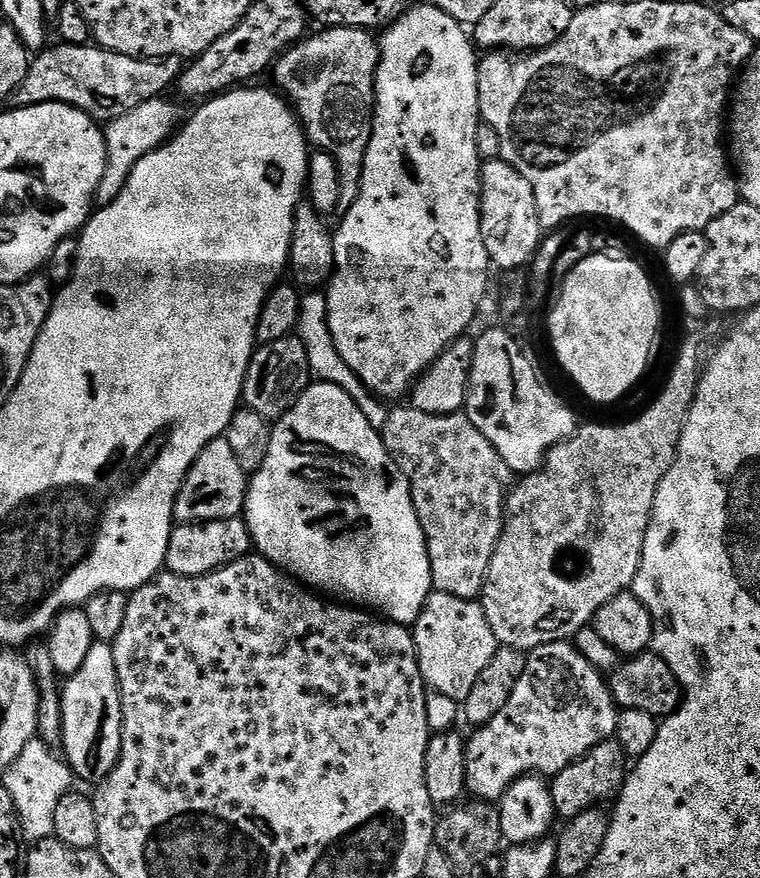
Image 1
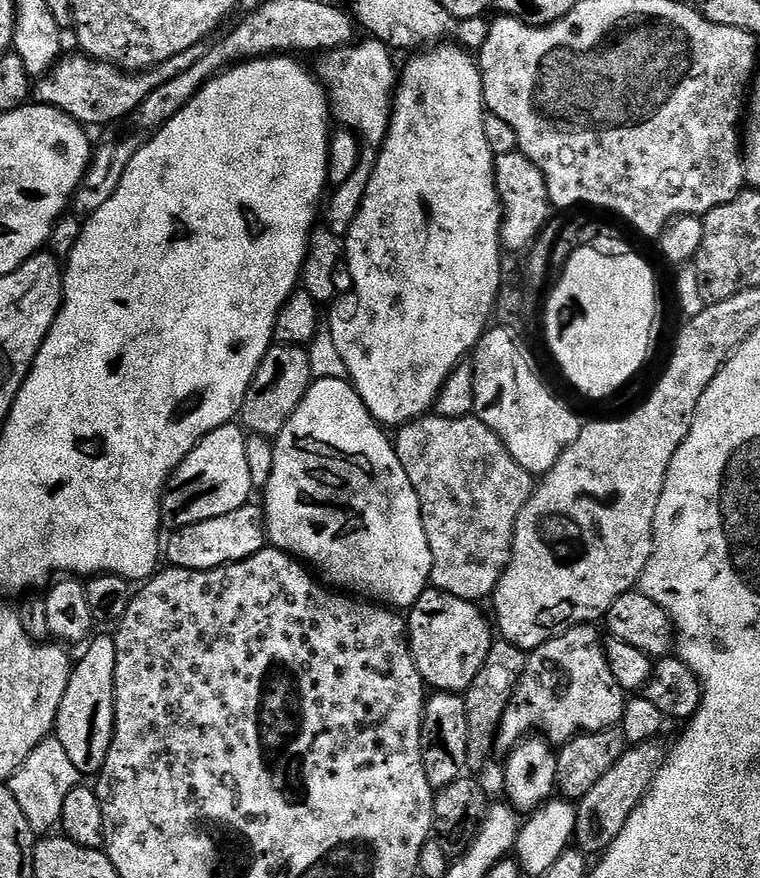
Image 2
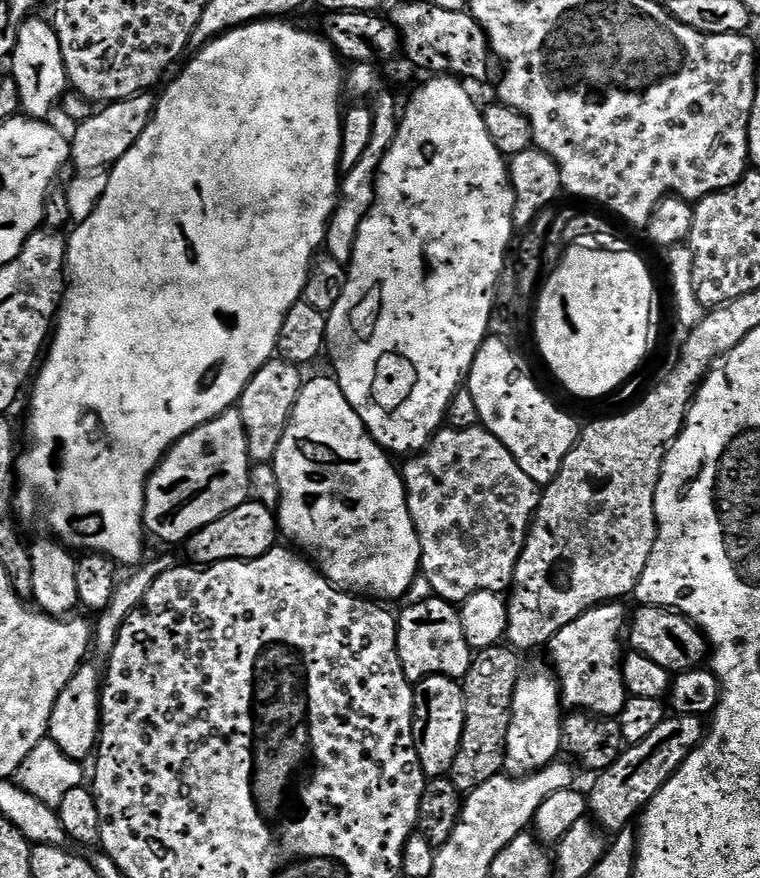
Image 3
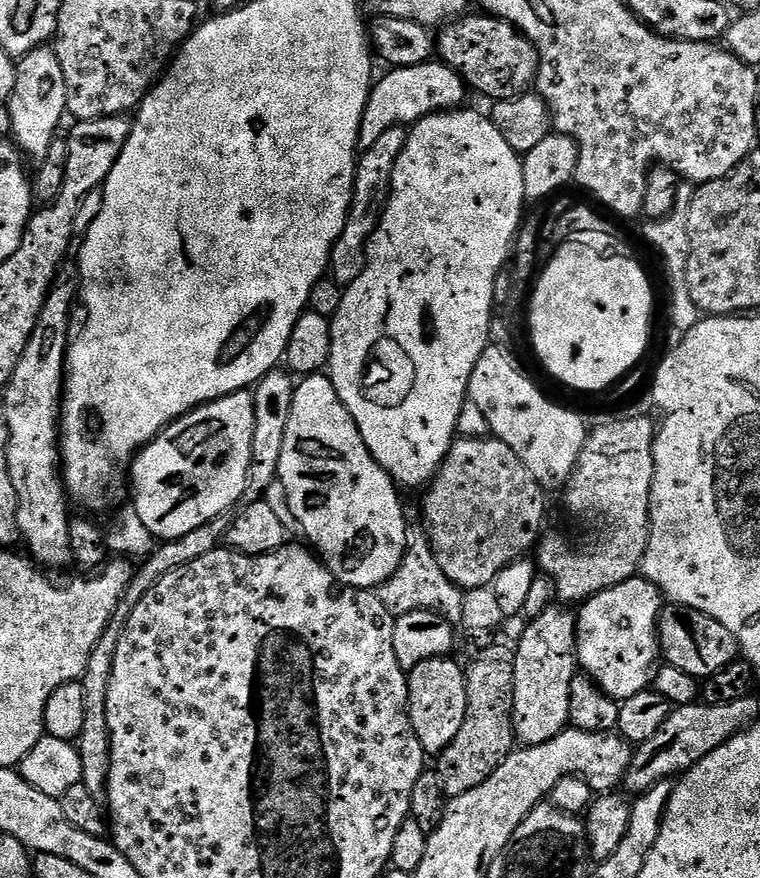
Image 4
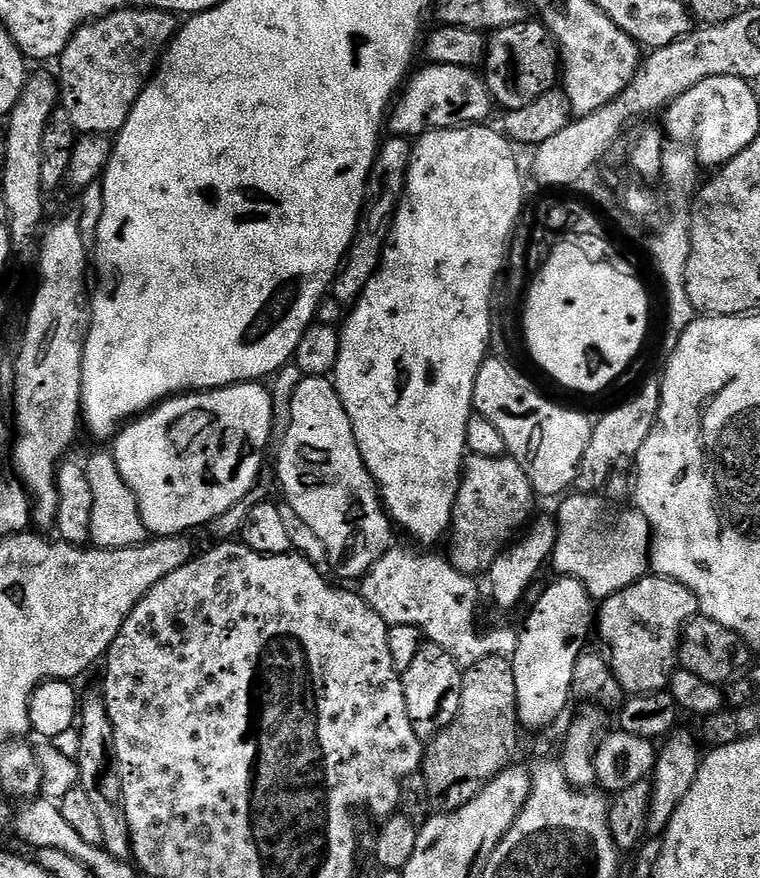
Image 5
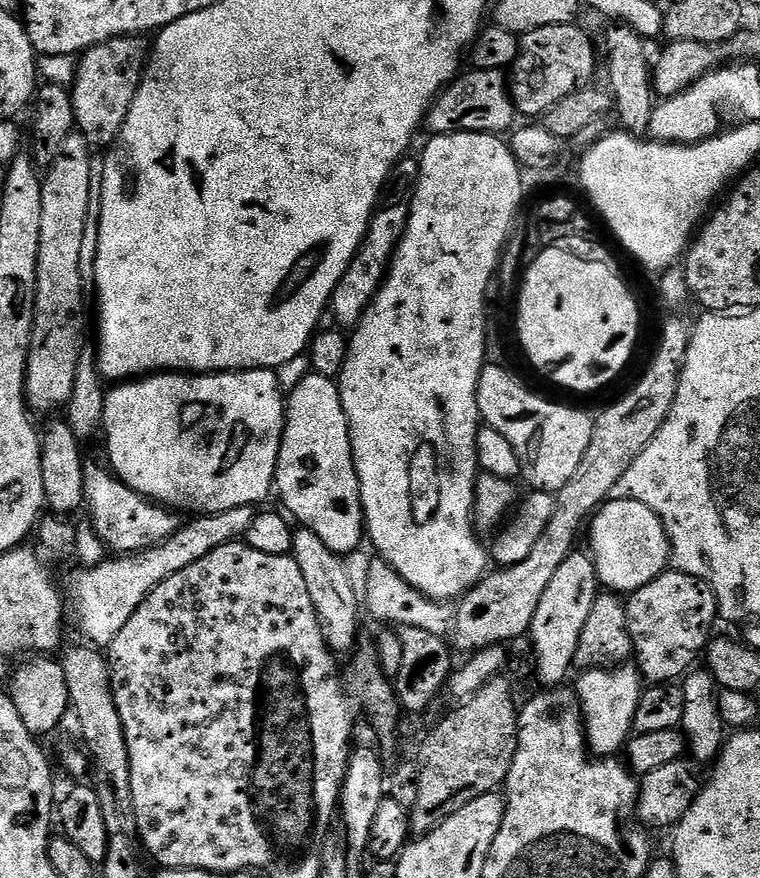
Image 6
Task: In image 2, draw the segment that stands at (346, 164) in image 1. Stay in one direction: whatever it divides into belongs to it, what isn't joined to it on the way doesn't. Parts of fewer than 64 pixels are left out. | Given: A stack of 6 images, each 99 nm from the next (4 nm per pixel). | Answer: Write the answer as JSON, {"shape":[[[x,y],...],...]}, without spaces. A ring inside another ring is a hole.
{"shape":[[[364,38],[353,42],[347,48],[336,48],[323,57],[320,64],[319,79],[322,81],[328,100],[330,101],[330,116],[337,125],[356,133],[360,141],[360,165],[356,172],[346,178],[343,186],[337,187],[336,192],[327,201],[328,221],[326,227],[336,237],[347,237],[350,226],[358,214],[364,201],[366,186],[372,177],[372,168],[384,139],[388,133],[388,118],[392,115],[394,89],[398,83],[398,68],[392,65],[393,53],[387,44],[381,40]]]}

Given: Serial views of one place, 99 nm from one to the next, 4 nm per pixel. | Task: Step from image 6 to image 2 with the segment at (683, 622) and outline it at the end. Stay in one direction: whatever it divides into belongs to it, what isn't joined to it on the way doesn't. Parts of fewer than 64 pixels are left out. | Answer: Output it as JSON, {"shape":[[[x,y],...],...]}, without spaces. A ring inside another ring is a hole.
{"shape":[[[580,624],[527,653],[524,672],[516,683],[516,689],[506,706],[506,714],[502,714],[500,729],[496,732],[496,748],[499,751],[510,753],[532,733],[539,734],[552,746],[563,746],[582,732],[607,732],[619,725],[624,713],[626,693],[618,686],[618,682],[614,682],[604,657],[602,636],[594,629],[592,624]]]}

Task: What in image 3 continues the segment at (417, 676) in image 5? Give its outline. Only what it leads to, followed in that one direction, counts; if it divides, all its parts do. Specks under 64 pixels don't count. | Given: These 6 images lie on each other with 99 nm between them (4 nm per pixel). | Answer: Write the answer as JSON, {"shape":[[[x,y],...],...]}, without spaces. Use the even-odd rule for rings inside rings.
{"shape":[[[427,676],[419,681],[414,688],[416,701],[414,702],[414,734],[416,735],[416,749],[418,758],[422,762],[425,777],[448,776],[454,766],[454,758],[458,758],[458,746],[462,742],[462,730],[466,726],[466,698],[464,686],[459,680],[452,680],[449,676]]]}

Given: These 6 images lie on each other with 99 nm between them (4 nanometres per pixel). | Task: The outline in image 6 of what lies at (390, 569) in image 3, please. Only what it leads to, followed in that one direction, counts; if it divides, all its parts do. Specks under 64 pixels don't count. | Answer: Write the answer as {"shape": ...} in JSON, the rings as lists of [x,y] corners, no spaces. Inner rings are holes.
{"shape":[[[310,374],[306,378],[302,378],[302,382],[298,382],[298,386],[294,386],[292,392],[286,396],[286,411],[284,414],[284,437],[280,440],[280,453],[278,454],[278,462],[276,463],[276,482],[275,491],[280,492],[280,500],[285,504],[287,515],[293,521],[299,522],[301,525],[307,526],[318,534],[318,538],[322,538],[322,542],[326,542],[326,546],[330,546],[330,550],[337,554],[349,554],[357,551],[361,547],[360,543],[365,543],[366,529],[364,527],[364,506],[362,504],[362,494],[360,493],[360,483],[358,482],[358,474],[354,466],[354,458],[352,457],[352,443],[350,442],[350,430],[348,429],[348,419],[346,418],[346,410],[342,410],[342,398],[340,397],[339,383],[330,376],[317,376]]]}

